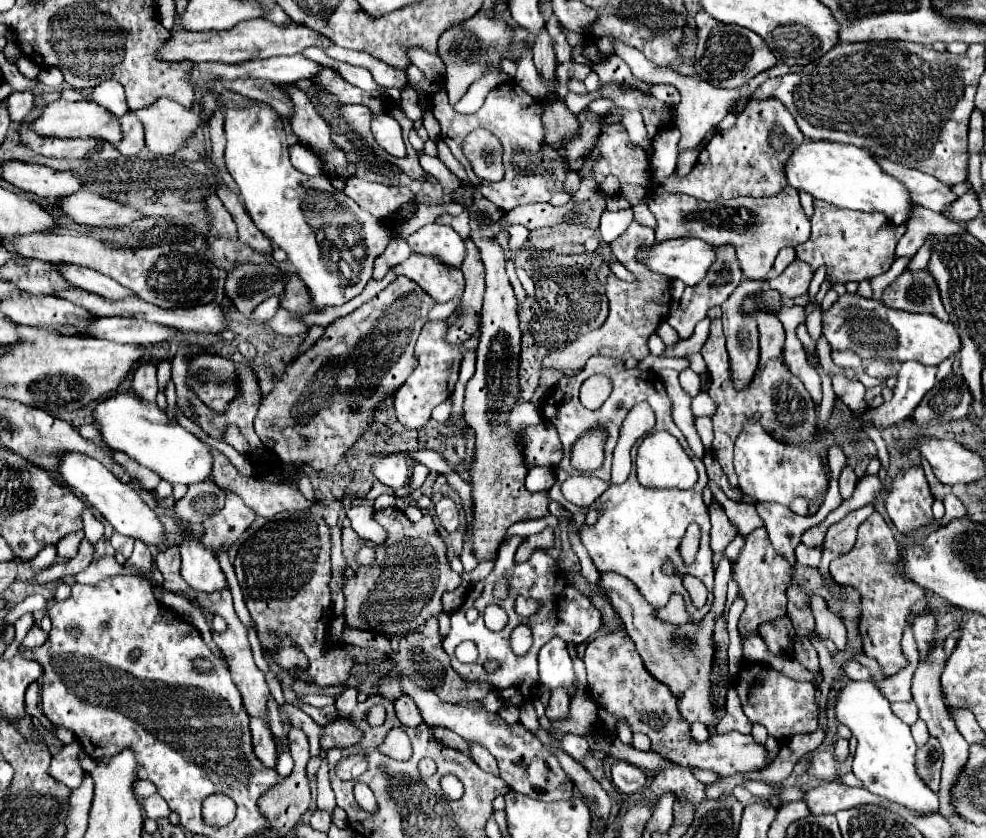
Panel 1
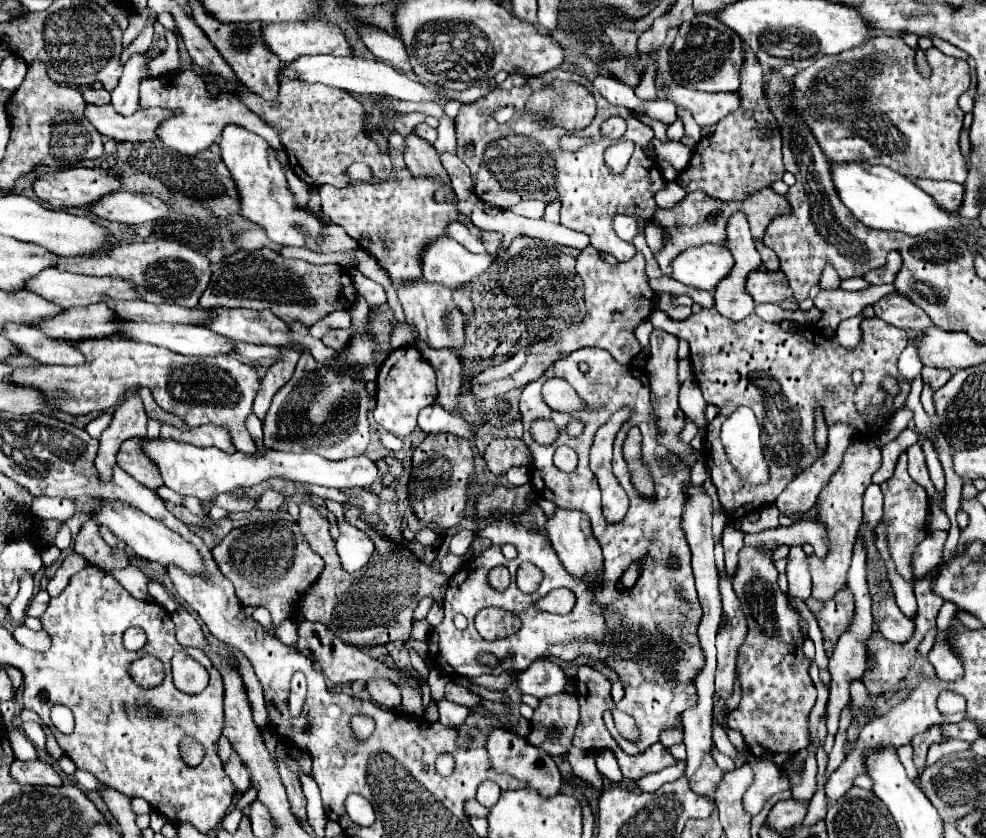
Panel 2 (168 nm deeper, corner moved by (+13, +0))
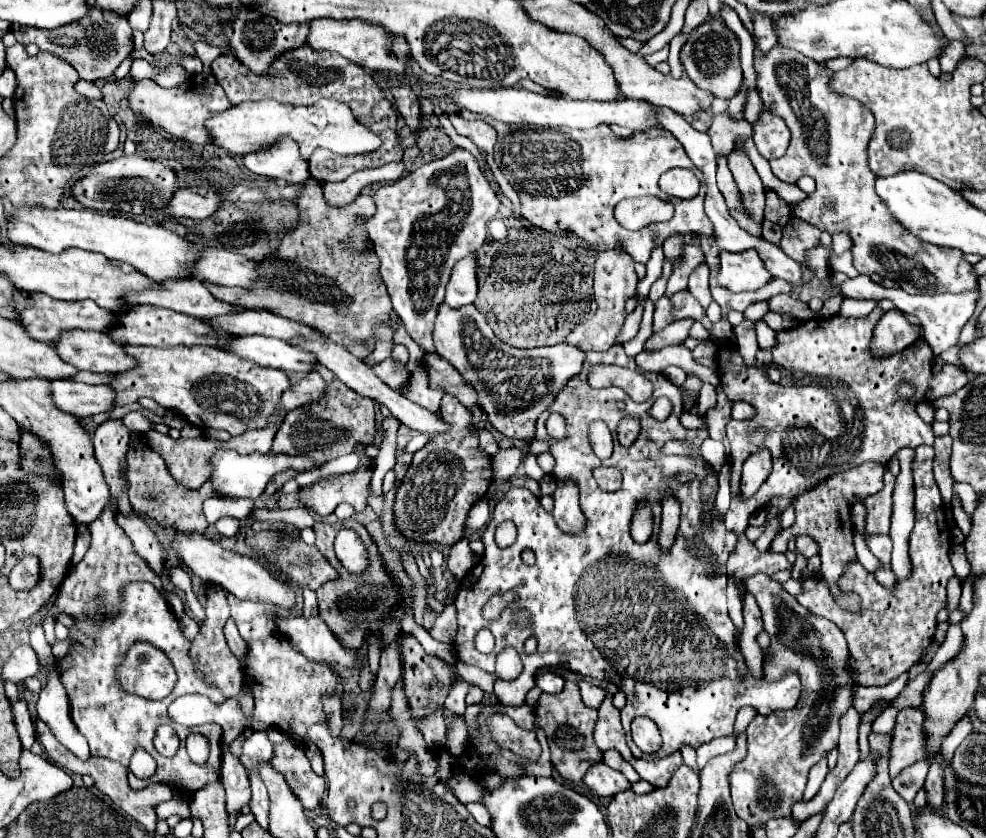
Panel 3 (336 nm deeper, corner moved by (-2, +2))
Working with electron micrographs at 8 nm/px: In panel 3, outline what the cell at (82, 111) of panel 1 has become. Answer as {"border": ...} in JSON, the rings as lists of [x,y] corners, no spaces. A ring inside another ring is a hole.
{"border":[[[210,73],[192,75],[188,79],[188,83],[174,87],[174,89],[164,89],[150,79],[142,79],[136,83],[128,101],[130,101],[132,109],[138,115],[146,117],[152,125],[162,127],[164,131],[168,131],[170,135],[174,135],[178,139],[184,139],[190,143],[200,143],[200,145],[212,143],[212,137],[210,137],[208,129],[204,127],[204,121],[210,119],[214,113],[228,111],[232,107],[232,103],[224,95],[224,89],[218,85],[214,75],[210,75]]]}

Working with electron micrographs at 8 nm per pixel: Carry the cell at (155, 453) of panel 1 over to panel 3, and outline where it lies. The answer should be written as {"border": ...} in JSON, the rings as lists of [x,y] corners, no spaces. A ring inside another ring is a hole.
{"border":[[[218,451],[212,459],[212,475],[210,481],[216,483],[216,489],[222,495],[230,495],[230,497],[246,497],[246,499],[258,499],[270,477],[276,475],[276,471],[282,471],[284,467],[294,467],[294,469],[306,469],[312,471],[318,465],[312,463],[312,459],[308,457],[288,457],[288,455],[280,455],[280,457],[268,457],[268,455],[252,455],[252,457],[242,457],[244,465],[238,465],[238,457],[232,457],[232,451]]]}

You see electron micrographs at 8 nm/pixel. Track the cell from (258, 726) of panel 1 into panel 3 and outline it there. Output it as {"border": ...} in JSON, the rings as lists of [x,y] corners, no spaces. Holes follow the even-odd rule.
{"border":[[[226,751],[226,755],[222,757],[220,779],[226,789],[226,811],[228,815],[238,815],[240,809],[250,801],[250,787],[248,773],[244,771],[240,759],[230,751]]]}

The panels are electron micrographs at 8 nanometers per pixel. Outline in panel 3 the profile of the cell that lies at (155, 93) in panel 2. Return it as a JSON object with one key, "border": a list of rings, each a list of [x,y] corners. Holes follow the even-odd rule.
{"border":[[[274,99],[262,101],[246,101],[232,107],[226,113],[216,113],[206,123],[214,145],[226,149],[234,155],[248,155],[250,151],[260,151],[276,145],[282,137],[290,137],[300,147],[300,157],[304,161],[310,159],[316,147],[330,149],[336,155],[364,155],[380,149],[380,137],[372,133],[368,127],[358,123],[350,111],[350,107],[342,101],[320,99],[310,107],[296,107],[278,103]]]}

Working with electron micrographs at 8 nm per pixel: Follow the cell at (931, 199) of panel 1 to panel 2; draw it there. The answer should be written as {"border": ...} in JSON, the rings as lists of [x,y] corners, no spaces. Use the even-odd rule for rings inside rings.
{"border":[[[911,179],[917,187],[929,193],[935,203],[945,211],[957,211],[963,197],[963,185],[951,181],[933,181],[933,179]]]}

